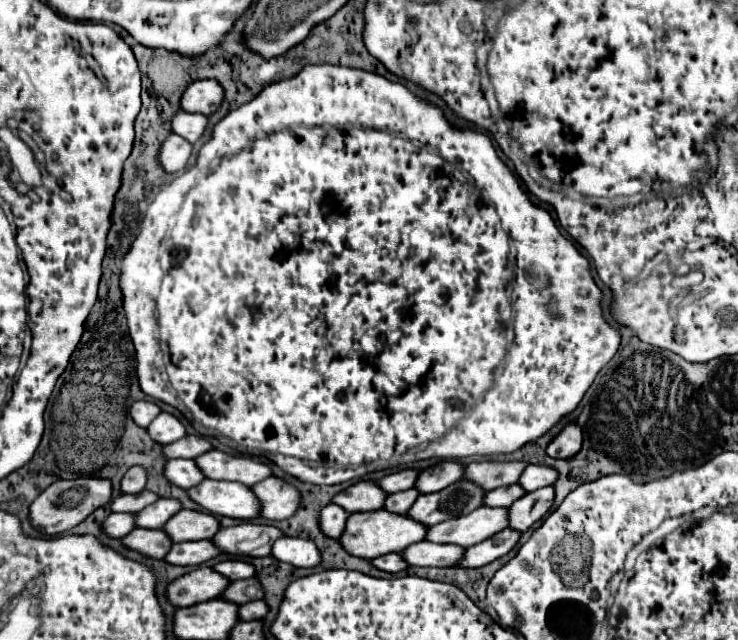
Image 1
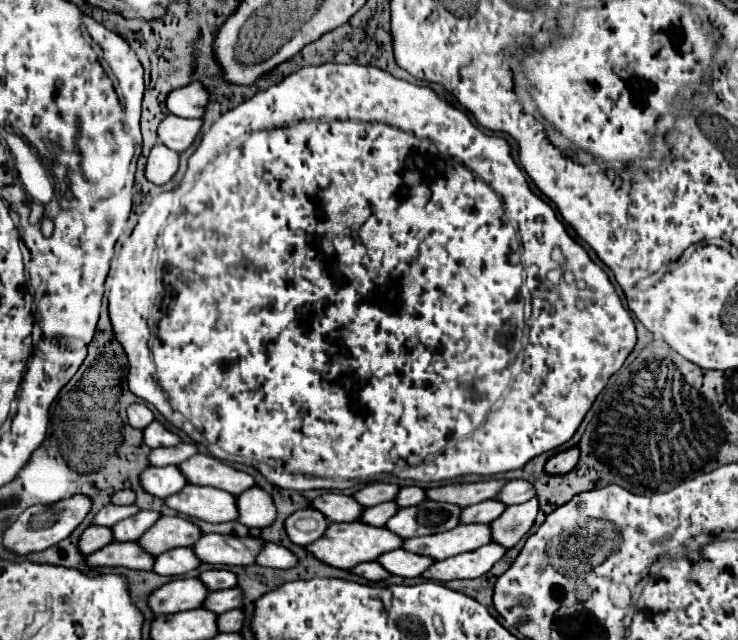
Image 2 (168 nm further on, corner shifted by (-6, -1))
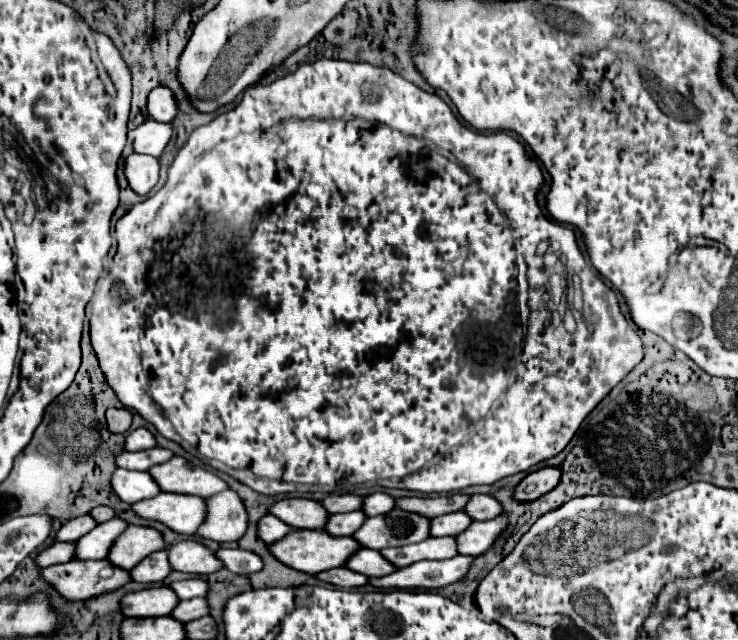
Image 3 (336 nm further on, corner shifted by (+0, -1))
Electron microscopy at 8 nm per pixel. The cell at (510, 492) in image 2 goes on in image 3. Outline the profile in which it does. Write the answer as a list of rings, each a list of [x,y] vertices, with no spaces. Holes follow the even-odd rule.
[[[475,494],[469,498],[469,502],[465,504],[463,512],[477,522],[485,522],[485,520],[493,520],[501,514],[501,504],[491,498],[491,496],[483,496],[483,494]]]

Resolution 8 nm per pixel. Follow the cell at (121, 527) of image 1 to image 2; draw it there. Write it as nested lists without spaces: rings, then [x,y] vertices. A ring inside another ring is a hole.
[[[89,526],[79,540],[79,550],[83,554],[93,554],[99,548],[107,546],[109,542],[113,542],[113,530],[109,526]]]

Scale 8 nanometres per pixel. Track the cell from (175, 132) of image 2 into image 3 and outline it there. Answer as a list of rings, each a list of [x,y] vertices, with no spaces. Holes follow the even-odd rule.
[[[147,120],[139,128],[135,128],[133,152],[159,156],[165,150],[169,138],[171,138],[171,124],[159,124],[155,120]]]

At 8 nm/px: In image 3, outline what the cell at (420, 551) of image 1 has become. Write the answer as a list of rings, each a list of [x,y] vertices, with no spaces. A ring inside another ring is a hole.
[[[359,548],[351,560],[345,562],[345,568],[351,568],[353,572],[365,574],[369,578],[379,578],[379,576],[387,576],[389,572],[397,570],[393,564],[389,564],[387,560],[383,560],[383,556],[375,550],[367,550],[367,548]]]

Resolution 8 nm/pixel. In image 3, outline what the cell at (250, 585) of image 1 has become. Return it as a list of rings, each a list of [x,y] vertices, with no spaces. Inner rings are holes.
[[[195,598],[195,600],[185,600],[185,602],[179,602],[171,616],[175,616],[177,622],[181,624],[187,624],[191,620],[197,620],[201,616],[207,616],[207,602],[203,598]]]

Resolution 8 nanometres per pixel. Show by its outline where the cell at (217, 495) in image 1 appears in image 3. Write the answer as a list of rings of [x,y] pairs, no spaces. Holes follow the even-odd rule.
[[[157,494],[153,498],[131,504],[131,510],[145,520],[155,520],[165,524],[177,534],[191,536],[195,528],[199,528],[199,520],[203,520],[205,500],[197,496],[179,496],[179,494]]]

